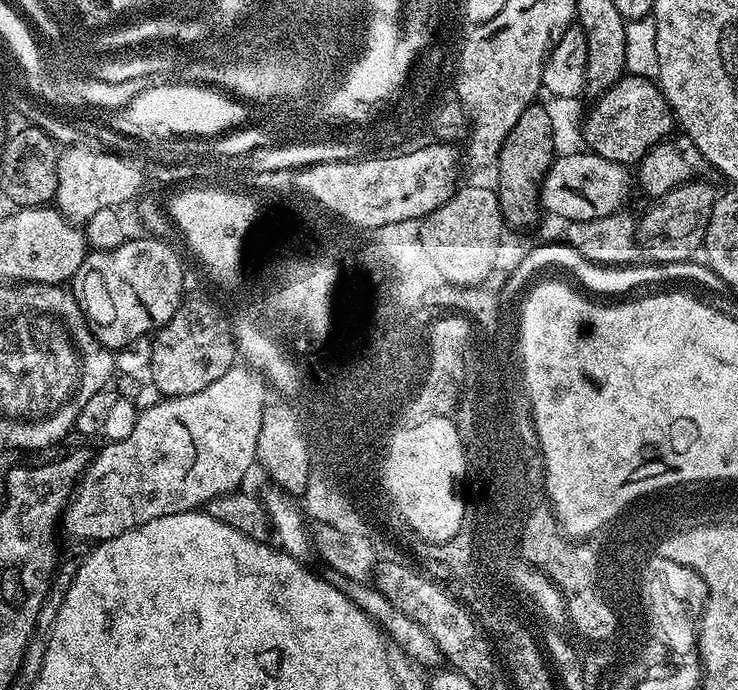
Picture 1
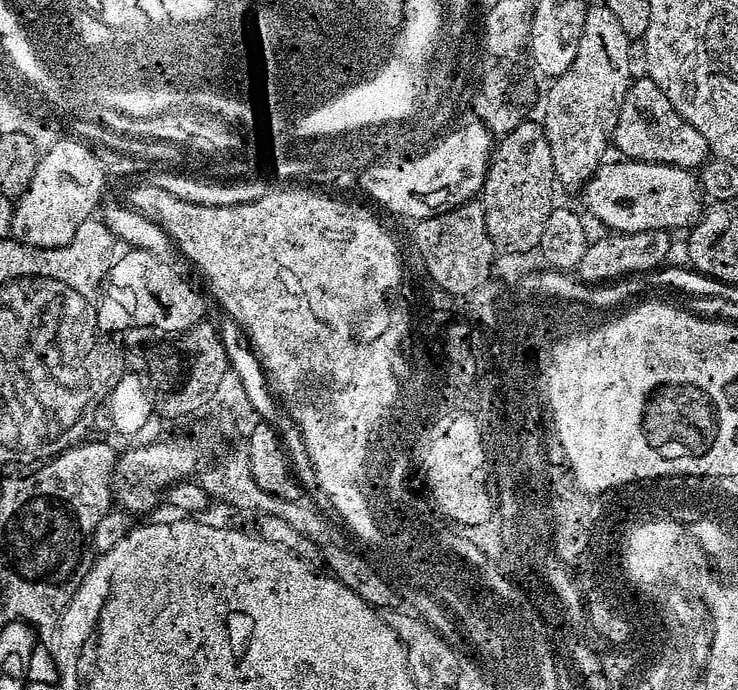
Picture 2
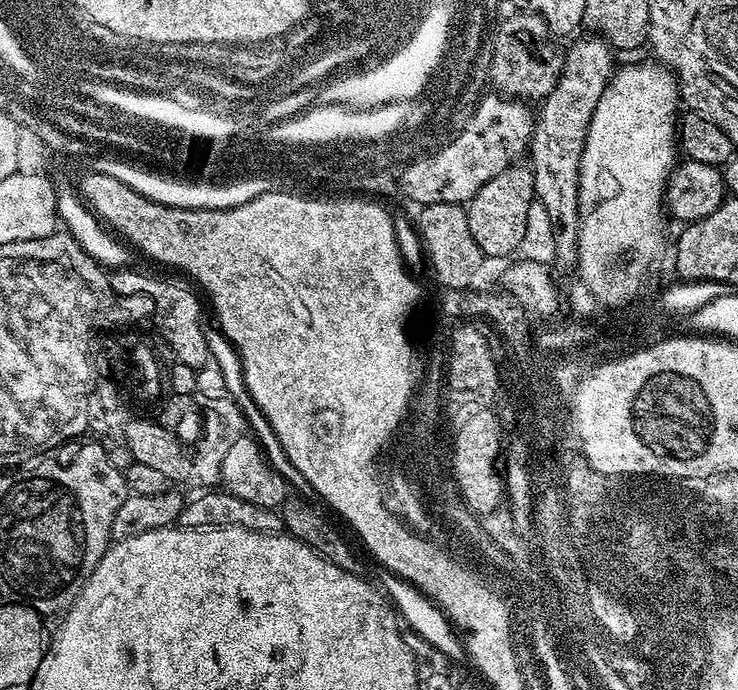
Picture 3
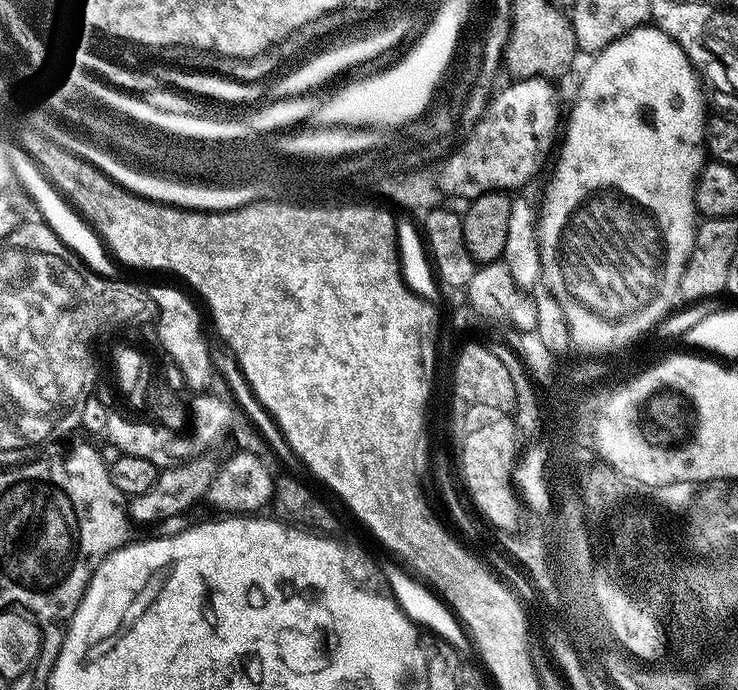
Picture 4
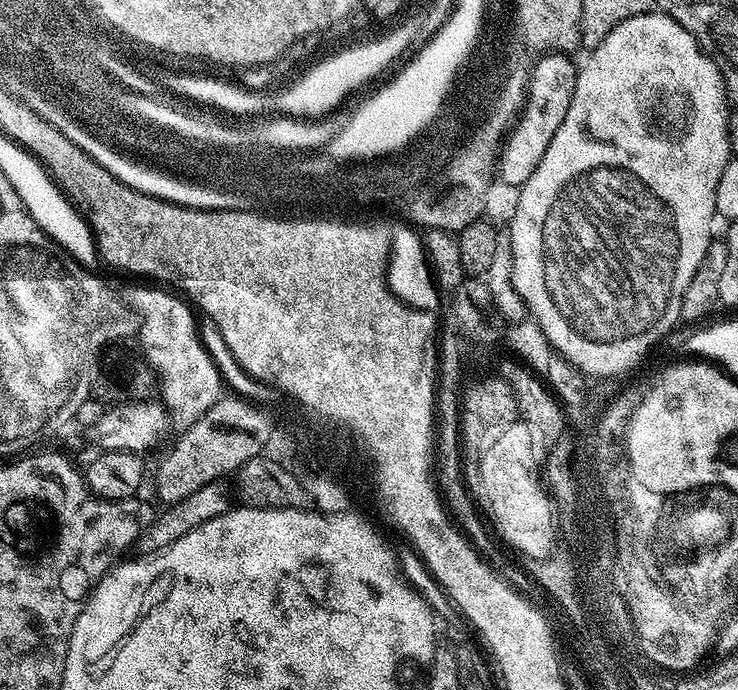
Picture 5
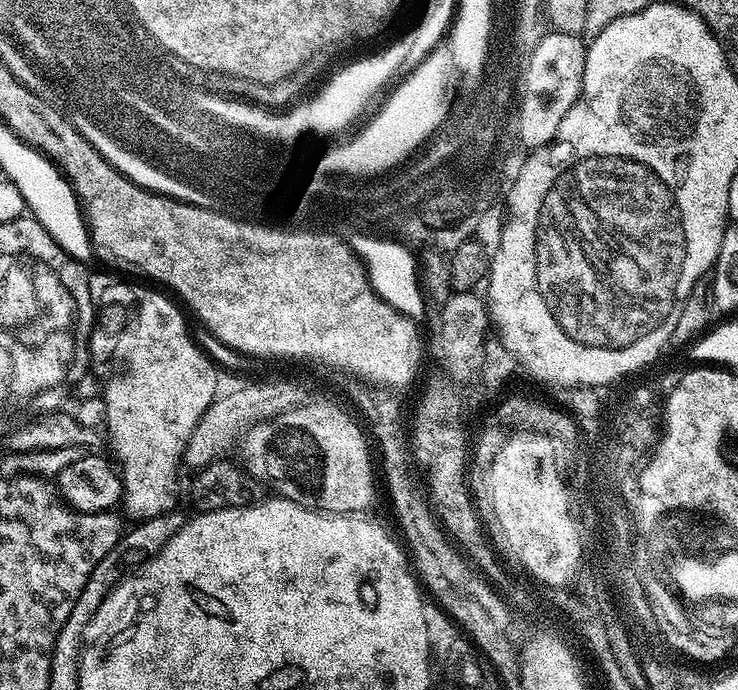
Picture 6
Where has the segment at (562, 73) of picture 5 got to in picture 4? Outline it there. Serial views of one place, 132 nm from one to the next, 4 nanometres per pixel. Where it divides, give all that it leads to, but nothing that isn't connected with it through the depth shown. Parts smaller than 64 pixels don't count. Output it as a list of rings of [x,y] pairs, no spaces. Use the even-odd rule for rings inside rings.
[[[531,76],[525,80],[513,79],[506,88],[506,95],[493,97],[496,101],[495,110],[489,113],[487,118],[471,125],[476,130],[476,136],[466,140],[466,147],[461,154],[449,155],[439,165],[439,191],[441,188],[452,196],[465,196],[465,201],[471,202],[487,192],[508,194],[513,191],[511,188],[520,188],[523,184],[530,183],[539,174],[544,159],[553,155],[554,145],[558,140],[558,129],[562,124],[562,108],[560,112],[559,106],[556,105],[556,88],[552,84],[555,83],[543,76]]]

